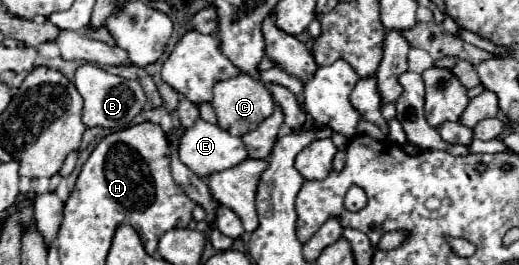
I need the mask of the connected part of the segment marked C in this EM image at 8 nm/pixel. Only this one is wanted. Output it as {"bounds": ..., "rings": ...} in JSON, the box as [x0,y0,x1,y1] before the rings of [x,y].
{"bounds":[211,73,275,137],"rings":[[[239,73],[237,77],[217,81],[217,85],[213,87],[213,101],[211,103],[217,113],[217,123],[225,131],[229,131],[231,135],[237,135],[237,137],[245,135],[247,131],[253,131],[275,109],[275,101],[273,101],[273,95],[269,93],[269,89],[263,83],[249,77],[247,73]]]}

